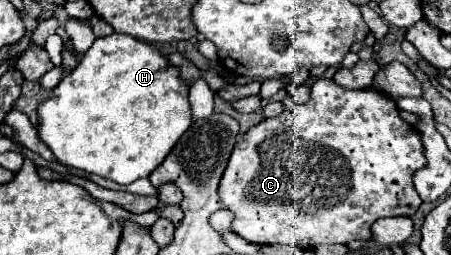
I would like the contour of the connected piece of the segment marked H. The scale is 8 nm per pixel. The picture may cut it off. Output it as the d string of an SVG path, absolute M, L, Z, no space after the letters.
M121 33L95 39L79 65L51 91L47 103L39 105L39 117L43 121L39 137L63 165L101 175L119 185L149 177L193 123L189 85L179 77L179 67L171 67L159 47Z

